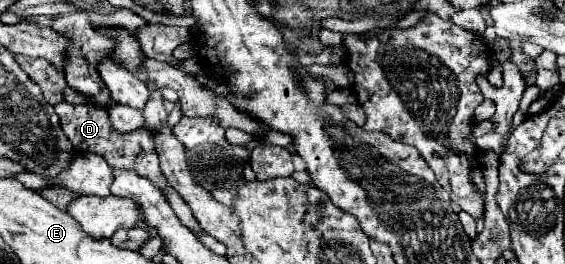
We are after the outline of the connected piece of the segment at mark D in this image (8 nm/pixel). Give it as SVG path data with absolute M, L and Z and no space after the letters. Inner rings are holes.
M60 102L60 104L54 106L54 110L60 116L60 124L62 124L62 130L64 130L66 138L72 142L72 146L76 150L96 152L112 168L136 170L140 176L150 178L160 188L160 178L164 178L164 174L160 170L160 162L158 162L158 156L156 156L156 150L154 150L154 132L152 130L140 128L140 130L122 134L122 132L112 128L108 112L100 110L98 106L92 106L92 104L74 106L74 104L68 104L68 102Z

